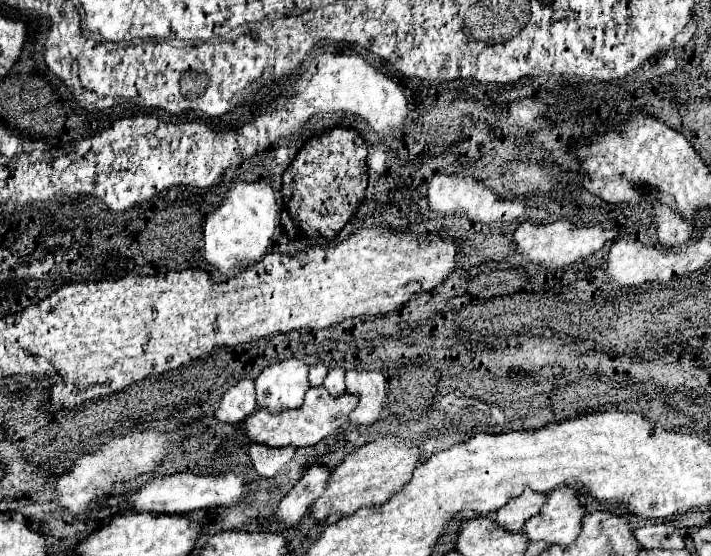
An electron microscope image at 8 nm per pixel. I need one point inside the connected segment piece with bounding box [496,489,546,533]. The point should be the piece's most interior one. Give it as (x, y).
(518, 510)

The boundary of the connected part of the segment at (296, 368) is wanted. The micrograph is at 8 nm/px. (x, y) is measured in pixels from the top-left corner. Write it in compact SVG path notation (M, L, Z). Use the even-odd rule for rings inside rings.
M296 357L268 365L256 379L258 407L270 411L294 409L302 405L308 383L308 365Z

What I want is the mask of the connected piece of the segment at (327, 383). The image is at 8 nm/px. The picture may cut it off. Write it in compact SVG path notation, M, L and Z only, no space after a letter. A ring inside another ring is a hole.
M334 367L328 377L324 379L324 387L330 391L330 395L342 395L346 391L346 385L344 385L344 369L342 367Z

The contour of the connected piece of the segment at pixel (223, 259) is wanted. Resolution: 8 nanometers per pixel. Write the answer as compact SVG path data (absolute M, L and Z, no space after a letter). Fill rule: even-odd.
M252 181L236 185L222 205L208 215L204 225L204 257L220 273L228 273L238 265L250 265L264 257L274 235L278 205L270 181Z

